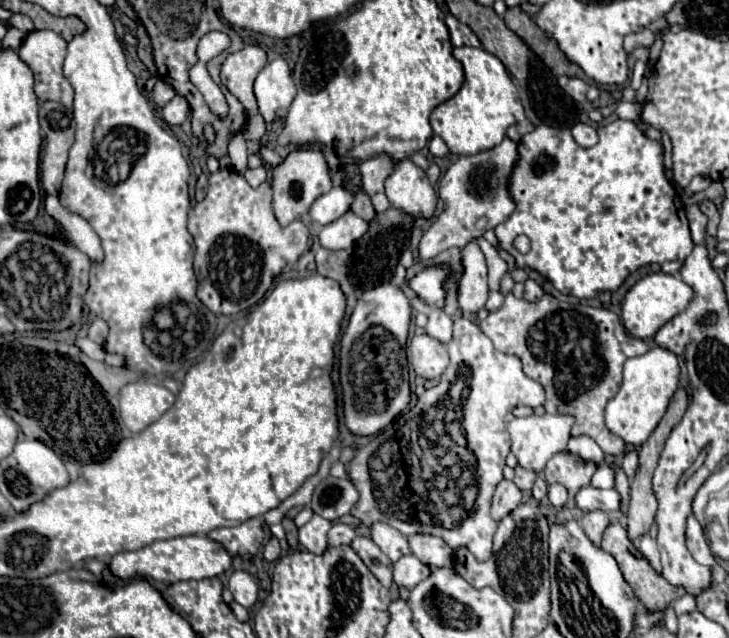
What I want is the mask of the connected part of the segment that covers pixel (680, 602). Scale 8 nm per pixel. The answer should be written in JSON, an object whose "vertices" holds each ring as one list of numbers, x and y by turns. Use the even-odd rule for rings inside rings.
{"vertices":[[682,596,678,600,672,602,676,614,684,614,684,612,692,612,696,610,696,602,694,602,694,596]]}

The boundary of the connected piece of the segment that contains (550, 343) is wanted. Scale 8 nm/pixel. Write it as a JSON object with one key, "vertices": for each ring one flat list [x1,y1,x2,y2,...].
{"vertices":[[506,294,506,302,498,312,490,312,486,320,480,322,482,332,492,340,494,348,504,354,514,354,520,358,524,374,542,384,546,390,546,412,548,414,570,414,576,418,572,426,572,436,586,434,596,440,598,446,610,456,622,456,626,452,626,442,614,436,604,424,604,408,610,398,616,396,622,384,622,366,630,356,642,356,648,352,648,344,640,338,634,338,626,332,620,318,606,308,592,306,572,306,568,302,556,300,552,294,544,294,538,302,518,300,512,294]]}

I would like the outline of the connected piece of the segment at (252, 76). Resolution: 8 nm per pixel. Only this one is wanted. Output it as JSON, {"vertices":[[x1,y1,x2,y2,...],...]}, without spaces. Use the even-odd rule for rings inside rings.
{"vertices":[[246,46,234,52,222,64,222,84,244,104,248,118,258,114,252,84,266,64,266,52,260,46]]}

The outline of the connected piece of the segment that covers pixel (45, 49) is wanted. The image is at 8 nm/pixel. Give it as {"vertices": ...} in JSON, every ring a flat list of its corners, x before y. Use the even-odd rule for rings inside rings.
{"vertices":[[34,30,24,38,24,44,20,46,18,56,24,64,30,66,30,70,34,74,34,92,40,100,56,100,56,102,64,104,66,108,72,108,74,90,62,74,62,64,64,64,64,56,66,56,66,40,62,36,58,36,52,30,40,30,40,32]]}

